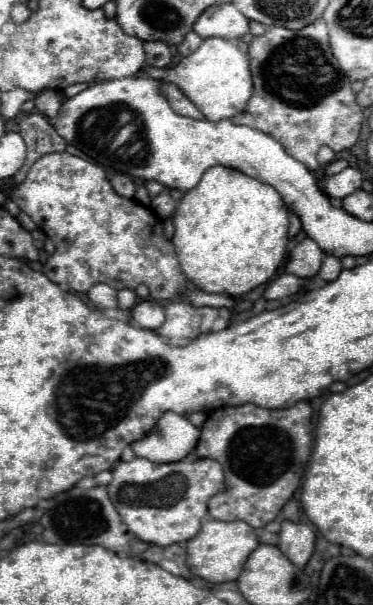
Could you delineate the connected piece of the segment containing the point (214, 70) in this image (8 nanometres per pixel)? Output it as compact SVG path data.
M220 37L204 39L202 45L194 53L182 57L172 67L166 67L166 69L146 67L146 73L160 81L174 83L202 111L202 115L208 121L222 121L222 119L234 117L236 113L244 111L252 95L248 55L242 53L232 41L220 39Z

